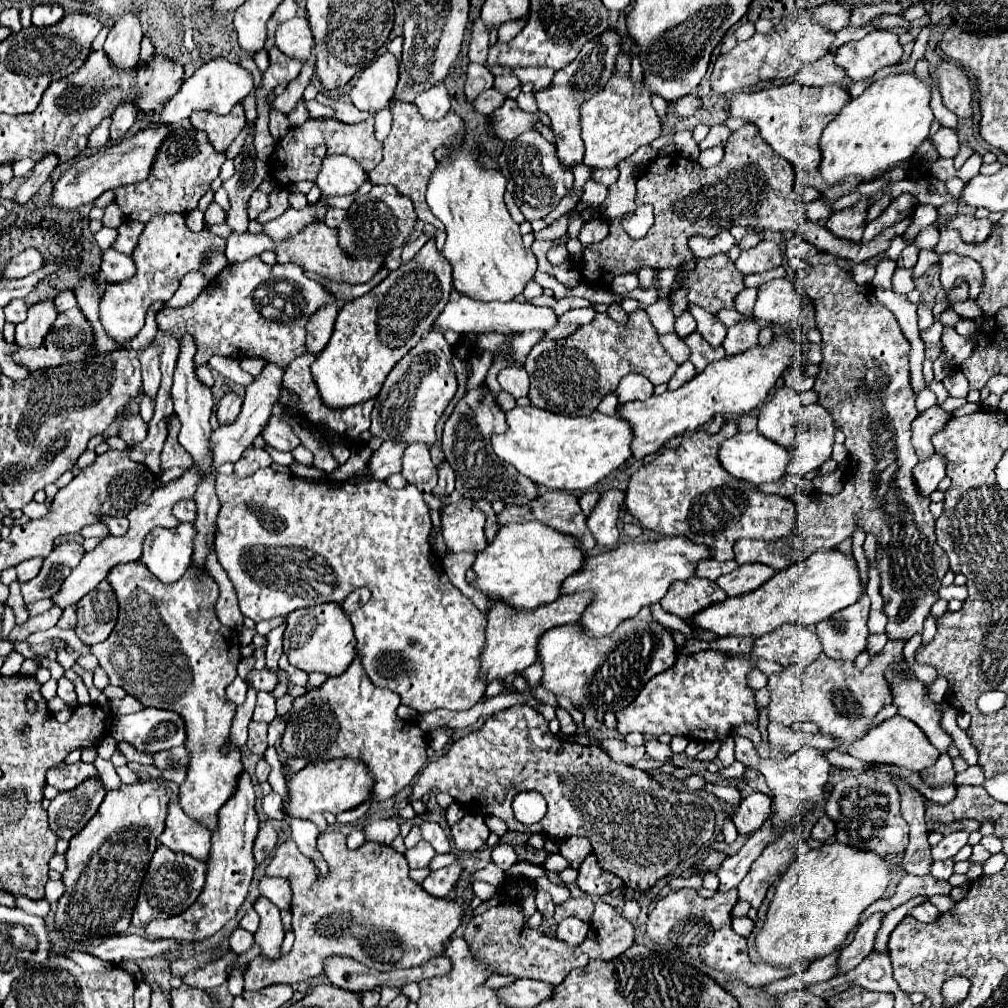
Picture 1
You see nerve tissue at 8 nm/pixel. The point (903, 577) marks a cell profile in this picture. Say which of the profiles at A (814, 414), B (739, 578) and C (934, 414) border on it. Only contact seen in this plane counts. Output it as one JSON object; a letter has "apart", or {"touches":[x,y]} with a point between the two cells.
{"A":{"touches":[828,412]},"B":{"touches":[761,563]},"C":{"touches":[912,441]}}

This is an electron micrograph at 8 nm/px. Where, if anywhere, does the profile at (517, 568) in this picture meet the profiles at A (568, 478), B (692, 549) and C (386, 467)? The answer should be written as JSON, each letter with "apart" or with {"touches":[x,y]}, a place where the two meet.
{"A":"apart","B":{"touches":[572,574]},"C":"apart"}

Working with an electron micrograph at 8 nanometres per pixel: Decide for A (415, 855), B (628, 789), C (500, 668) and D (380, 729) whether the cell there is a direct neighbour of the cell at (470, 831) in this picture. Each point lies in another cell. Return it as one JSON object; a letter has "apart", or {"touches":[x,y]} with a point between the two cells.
{"A":"apart","B":{"touches":[476,813]},"C":"apart","D":"apart"}

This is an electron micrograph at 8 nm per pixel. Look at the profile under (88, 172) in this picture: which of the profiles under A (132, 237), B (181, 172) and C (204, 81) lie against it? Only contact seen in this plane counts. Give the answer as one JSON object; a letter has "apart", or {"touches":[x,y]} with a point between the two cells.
{"A":"apart","B":{"touches":[152,165]},"C":{"touches":[163,122]}}

